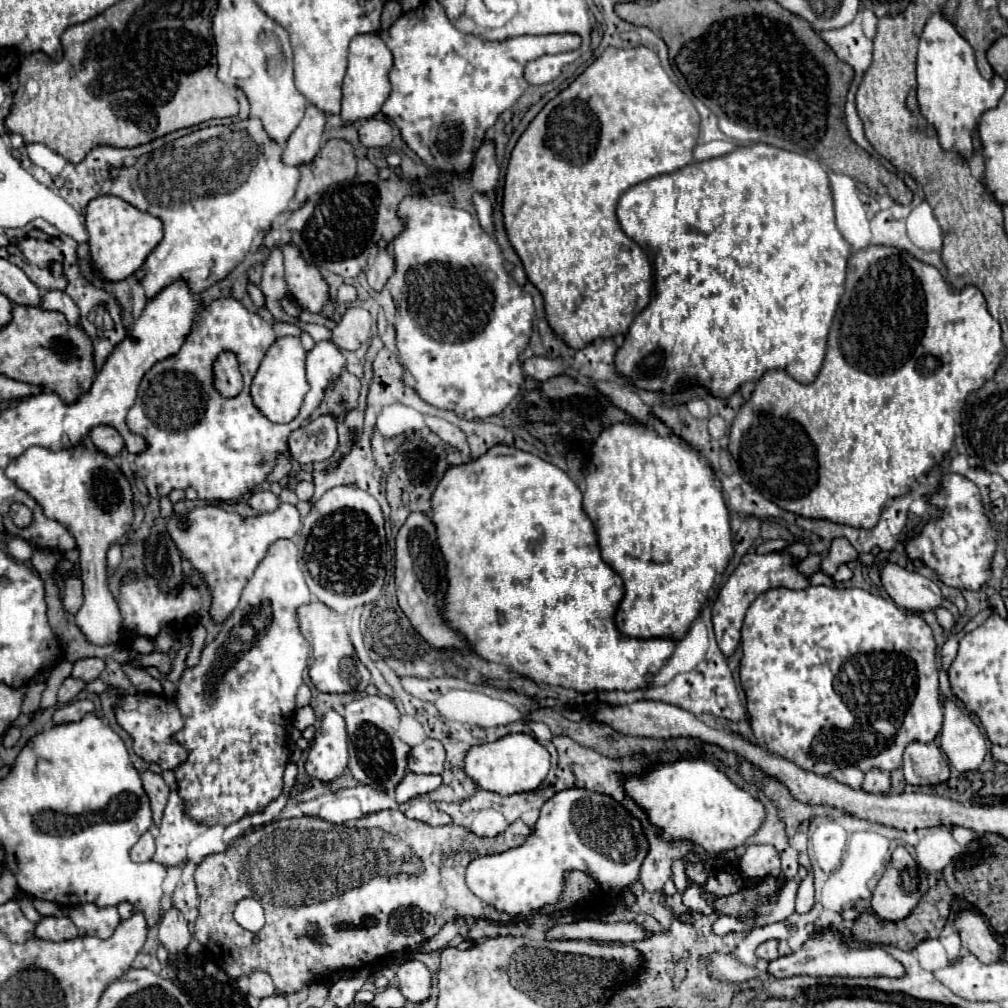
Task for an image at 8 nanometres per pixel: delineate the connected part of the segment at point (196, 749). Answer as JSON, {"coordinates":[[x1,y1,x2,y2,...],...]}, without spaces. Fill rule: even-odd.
{"coordinates":[[291,539,275,541,265,559,257,565,253,577,247,581,241,601,231,617,223,623,219,635,205,645,195,667,183,671,177,691,177,707,185,725,173,741,187,749,187,761,173,773,177,779,177,793,185,803,185,815,205,825,231,825,245,815,261,813,283,791,283,771,289,763,289,731,291,713,297,707,297,689,303,683,307,669,309,641,301,635,297,609,311,603,309,587,297,565,297,547]]}

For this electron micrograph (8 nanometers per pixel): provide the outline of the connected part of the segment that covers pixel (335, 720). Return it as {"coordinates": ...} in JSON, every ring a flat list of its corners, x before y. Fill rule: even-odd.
{"coordinates":[[327,711,321,721,321,729,309,747,305,769,313,779,323,783,343,775,347,767,347,729,337,711]]}

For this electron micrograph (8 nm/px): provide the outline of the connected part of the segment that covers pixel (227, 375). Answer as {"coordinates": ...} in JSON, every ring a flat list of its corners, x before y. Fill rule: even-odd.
{"coordinates":[[221,351,213,361,213,385,223,397,235,397,241,393,241,373,237,367,237,355,231,351]]}

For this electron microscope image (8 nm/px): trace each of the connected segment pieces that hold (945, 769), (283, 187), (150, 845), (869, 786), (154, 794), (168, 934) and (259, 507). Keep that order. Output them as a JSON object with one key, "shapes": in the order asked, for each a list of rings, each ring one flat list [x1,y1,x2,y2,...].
{"shapes":[[[911,743,903,755,903,773,909,785,939,785,949,779,949,765,933,743]],[[249,117,249,119,245,119,245,121,231,123,231,125,217,125,217,127,197,129,197,131,193,131,193,133,181,137,181,139,175,139,175,141,171,141,171,143,165,143,163,147,151,151,149,155,141,155,141,157,135,161,135,165,131,165,131,167,111,167,111,169,109,169,109,173,111,173,111,175,109,175,109,179,111,179,111,191,109,191,109,195,121,197,123,201,127,201,129,205,133,205,135,209,139,209,139,211,143,211,143,213,149,213,149,215,157,217,157,219,163,223,163,239,159,241,159,245,157,245,157,247,149,253,149,257,145,259,145,263,143,263,145,275,143,275,143,279,139,281,141,287,145,289,145,297,147,297,147,299,153,299,163,287,171,285,171,283,177,281,177,279,183,279,193,293,201,293,201,291,205,291,207,287,211,287,213,283,221,281,225,275,231,273,231,269,233,269,233,267,245,257,245,253,249,251,249,245,251,245,251,241,255,239,257,231,269,227,269,225,275,221,275,217,287,209,289,201,291,201,293,195,295,195,295,187,297,187,297,183,299,183,299,167,289,167,289,165,281,163,281,151,283,151,283,147,277,145,277,143,263,131,261,121,255,119,255,117]],[[147,831,139,837,139,841,133,845,131,849,131,859,133,861,151,861,155,855,155,839,153,835]],[[879,769,867,771,865,781,863,781,863,789,869,793,889,793,889,789,891,789,889,773,883,773]],[[143,771,141,773,141,779,143,779,143,787,145,787,145,793,149,795,149,801,151,801,151,809,153,809,153,821,159,823,161,817,163,817,163,809,165,809,165,803,167,803,167,797,169,797,169,787,167,783,163,781,161,775,153,773,153,771]],[[175,907,165,911,159,921,159,941,171,955,183,953,189,947,191,933,187,929,187,919]],[[261,491,261,493,251,495,249,505,259,513,269,513,269,511,275,511,279,507,279,499,271,491]]]}

